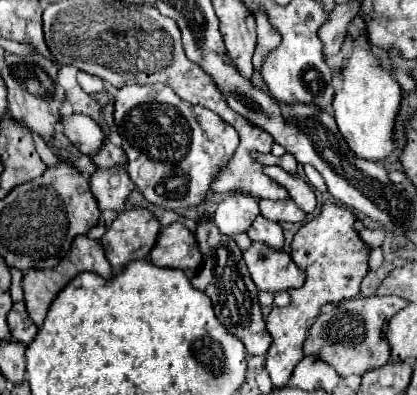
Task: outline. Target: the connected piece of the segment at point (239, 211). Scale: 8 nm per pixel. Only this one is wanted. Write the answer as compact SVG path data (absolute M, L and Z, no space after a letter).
M234 192L234 196L228 196L218 204L214 224L222 234L234 238L236 234L246 232L252 226L258 212L258 202L252 196L242 196L242 192Z

